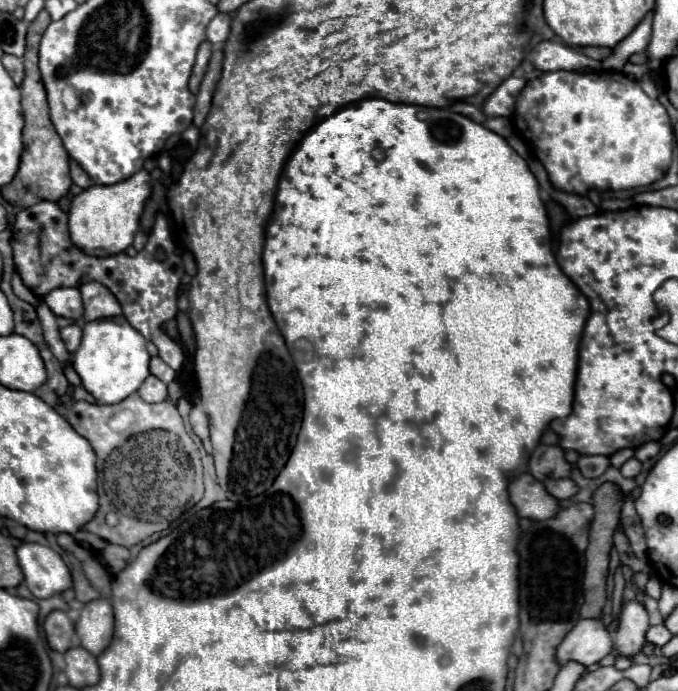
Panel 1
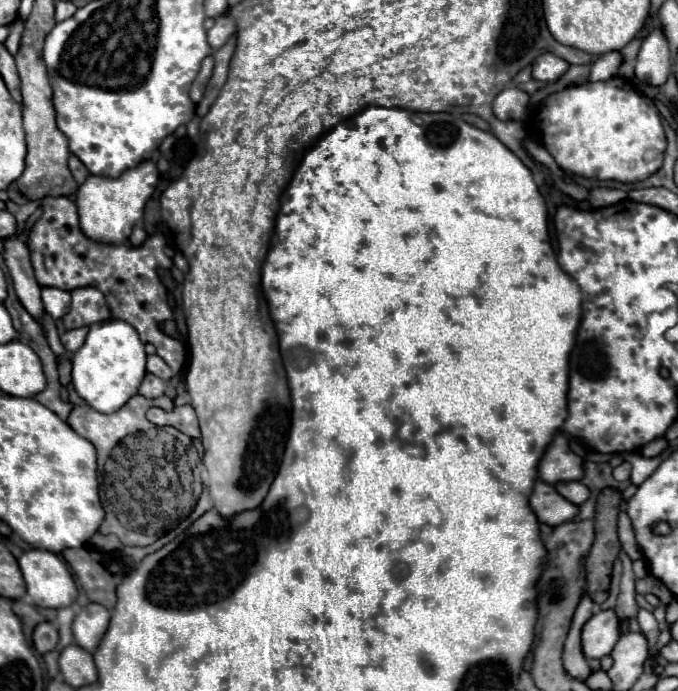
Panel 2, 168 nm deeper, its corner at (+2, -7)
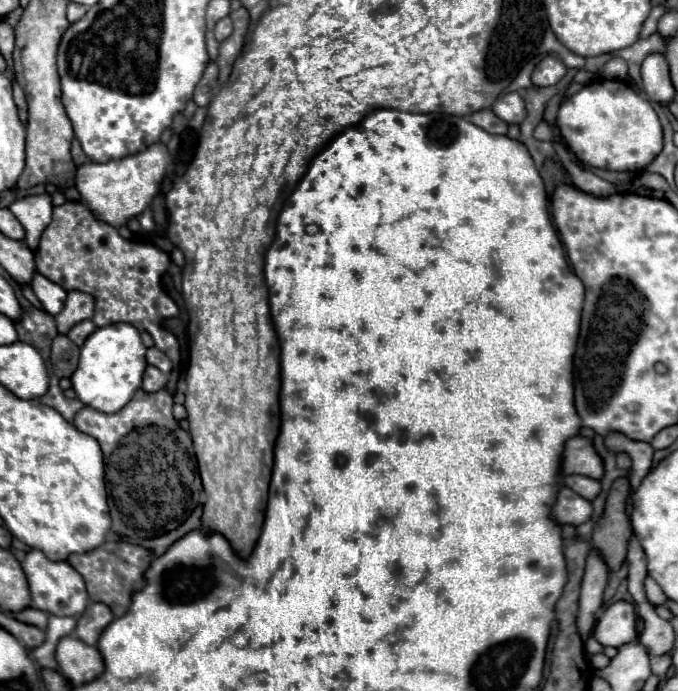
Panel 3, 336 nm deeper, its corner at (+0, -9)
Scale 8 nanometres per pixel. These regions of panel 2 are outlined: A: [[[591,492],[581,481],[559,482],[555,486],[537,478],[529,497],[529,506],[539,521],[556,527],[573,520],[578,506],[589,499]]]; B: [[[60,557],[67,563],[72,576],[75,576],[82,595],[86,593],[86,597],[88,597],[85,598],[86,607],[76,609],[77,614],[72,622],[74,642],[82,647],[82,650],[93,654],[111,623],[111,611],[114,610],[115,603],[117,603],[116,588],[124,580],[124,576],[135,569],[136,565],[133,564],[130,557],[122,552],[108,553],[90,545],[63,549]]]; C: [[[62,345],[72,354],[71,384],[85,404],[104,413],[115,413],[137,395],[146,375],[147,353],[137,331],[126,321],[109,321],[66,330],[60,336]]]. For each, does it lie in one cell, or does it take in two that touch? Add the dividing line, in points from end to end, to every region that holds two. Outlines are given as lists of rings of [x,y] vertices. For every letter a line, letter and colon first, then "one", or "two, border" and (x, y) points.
A: two, border (555, 486), (554, 488), (562, 496), (577, 506)
B: two, border (86, 601), (102, 604), (110, 612)
C: two, border (89, 327), (83, 342), (73, 354)

